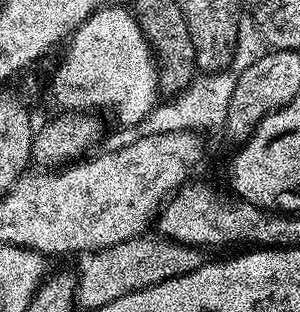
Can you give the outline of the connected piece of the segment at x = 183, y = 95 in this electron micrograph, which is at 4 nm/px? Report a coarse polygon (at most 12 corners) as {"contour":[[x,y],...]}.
{"contour":[[237,20],[230,66],[197,75],[138,125],[204,134],[228,118],[237,75],[265,49]]}

